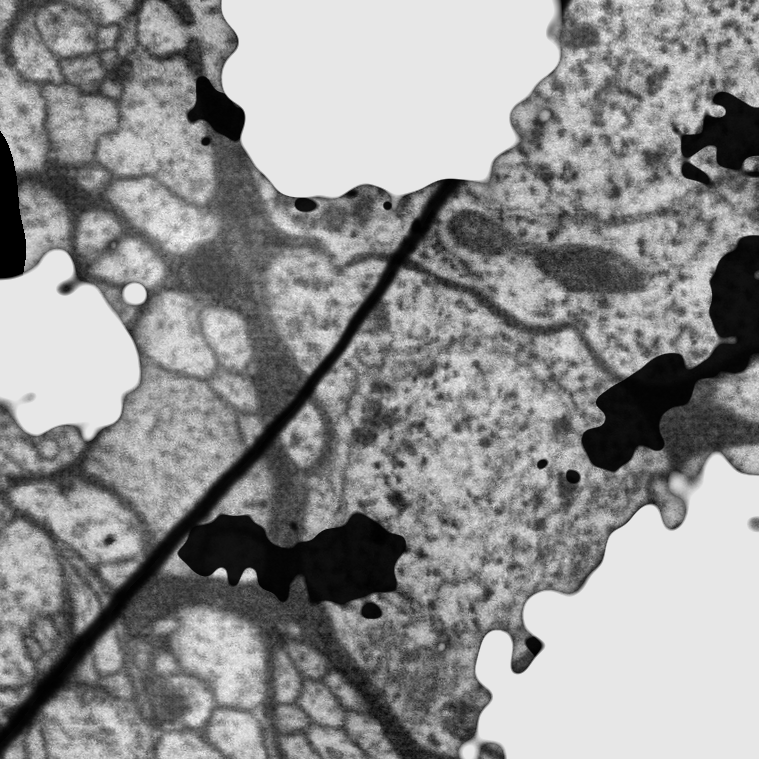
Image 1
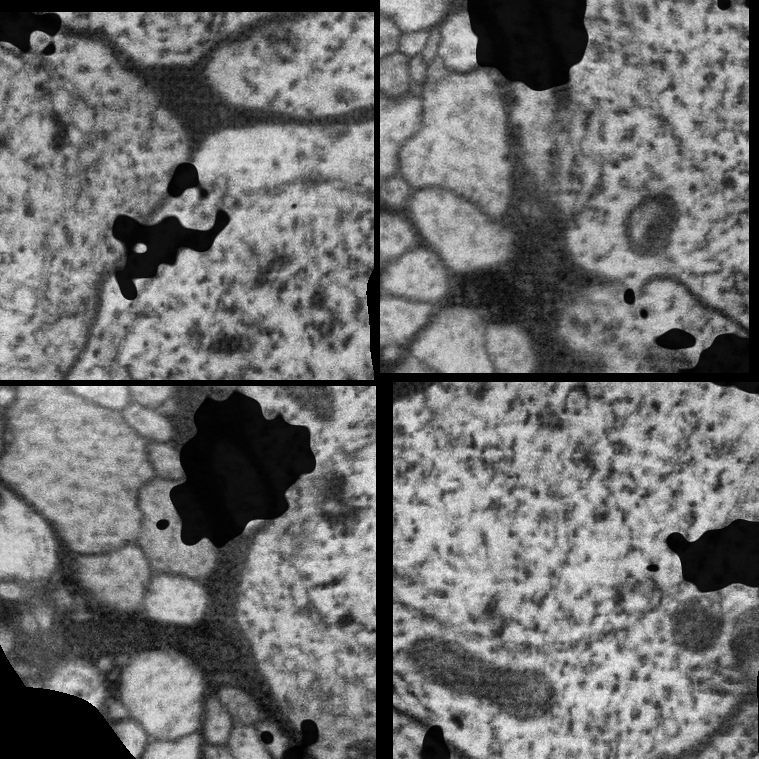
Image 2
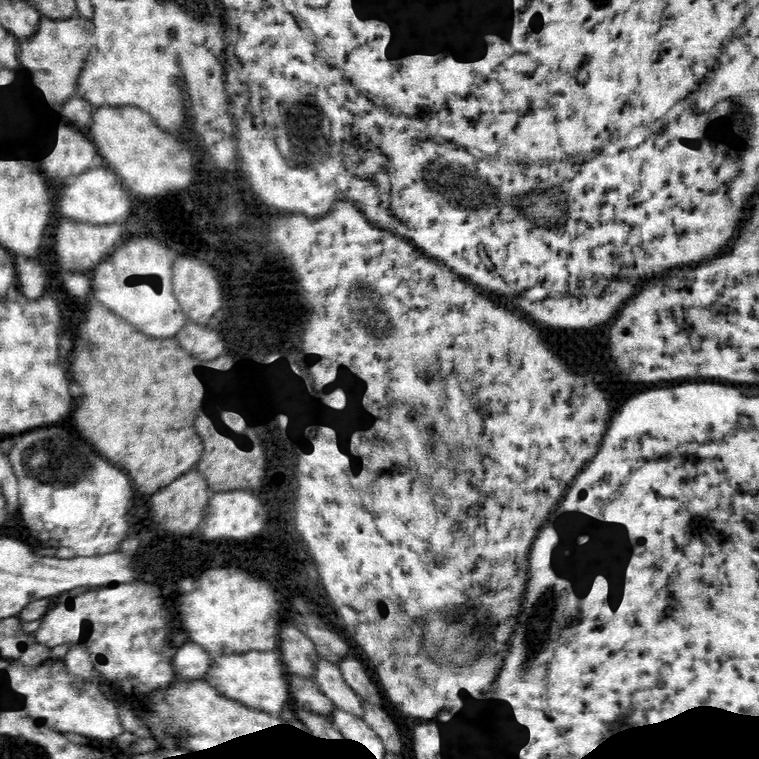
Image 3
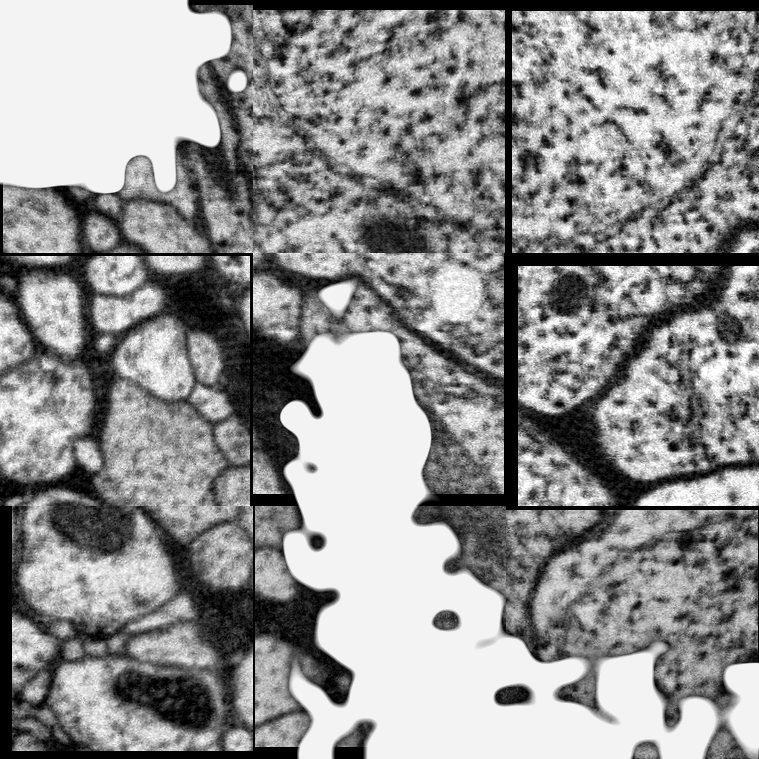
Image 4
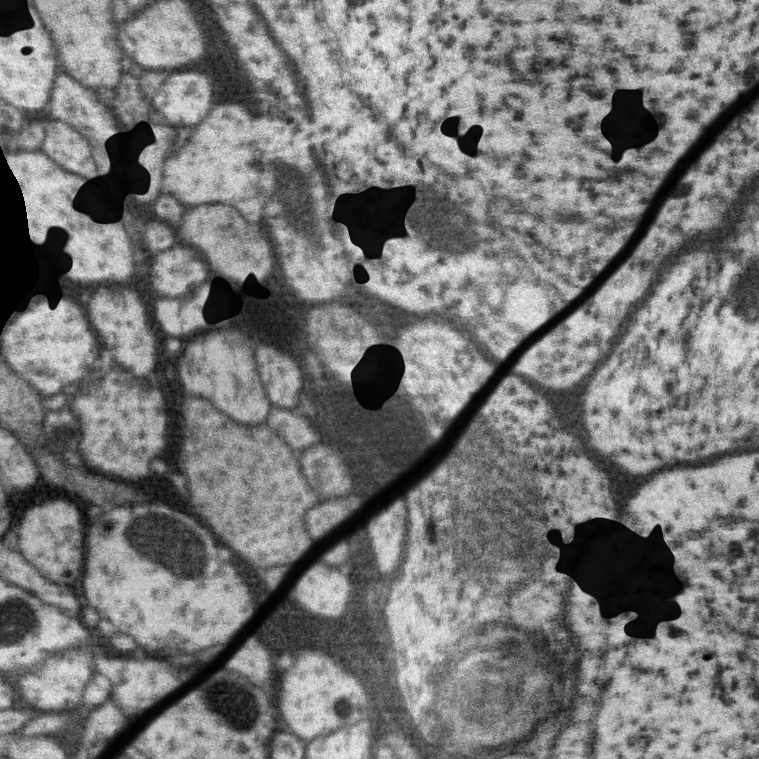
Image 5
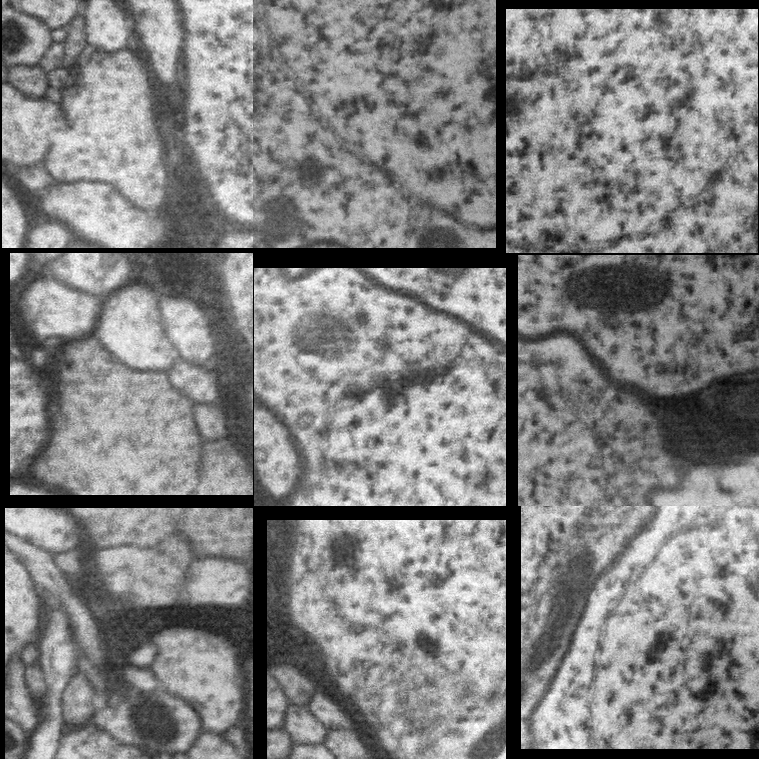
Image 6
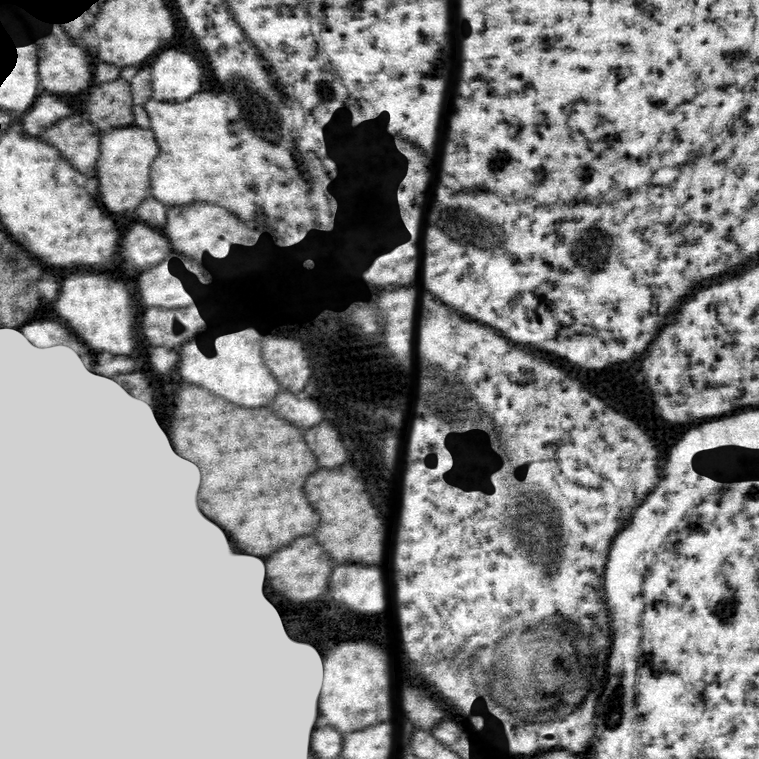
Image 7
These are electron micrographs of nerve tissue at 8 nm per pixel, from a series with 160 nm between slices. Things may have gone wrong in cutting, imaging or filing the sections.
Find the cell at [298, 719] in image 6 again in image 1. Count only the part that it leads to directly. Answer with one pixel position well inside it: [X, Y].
[316, 700]

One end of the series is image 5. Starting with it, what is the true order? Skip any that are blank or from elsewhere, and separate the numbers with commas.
5, 4, 7, 3, 2, 1, 6

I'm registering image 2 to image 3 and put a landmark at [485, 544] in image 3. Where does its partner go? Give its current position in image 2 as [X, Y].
[52, 273]

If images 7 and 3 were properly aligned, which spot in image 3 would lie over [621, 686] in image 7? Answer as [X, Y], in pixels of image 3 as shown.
[531, 653]

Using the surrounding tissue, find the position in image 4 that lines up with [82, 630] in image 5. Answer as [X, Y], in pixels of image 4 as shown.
[19, 618]

